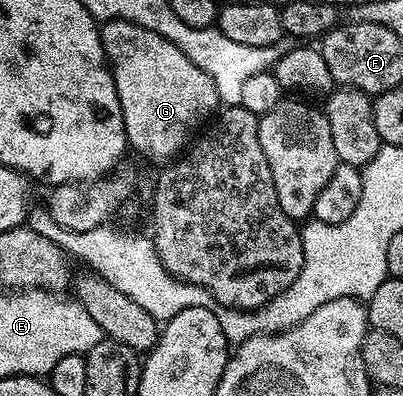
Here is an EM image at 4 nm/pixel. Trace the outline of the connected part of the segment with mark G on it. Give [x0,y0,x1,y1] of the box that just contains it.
[100,18,219,164]

